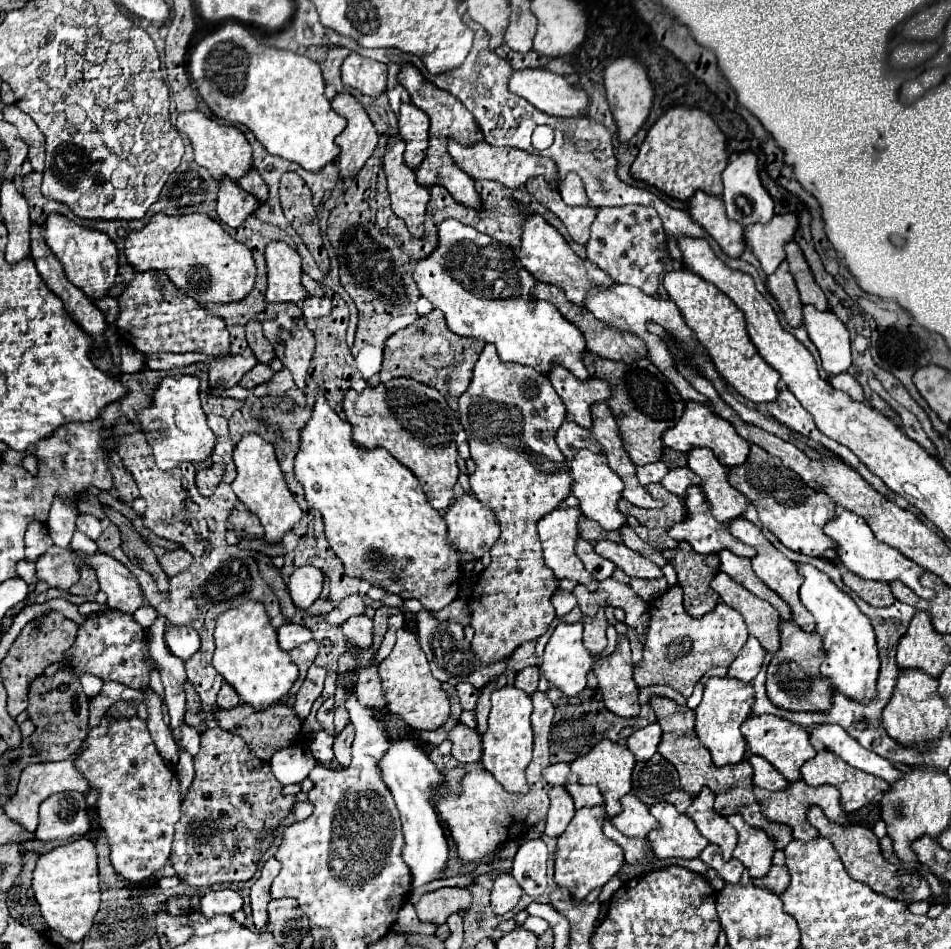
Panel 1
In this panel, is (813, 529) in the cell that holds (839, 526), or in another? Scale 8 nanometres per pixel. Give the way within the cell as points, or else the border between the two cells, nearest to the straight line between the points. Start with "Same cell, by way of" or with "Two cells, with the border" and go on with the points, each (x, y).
Two cells, with the border (834, 553), (837, 549), (837, 543), (832, 538), (829, 538), (827, 534), (825, 534), (824, 527), (835, 517), (836, 507)

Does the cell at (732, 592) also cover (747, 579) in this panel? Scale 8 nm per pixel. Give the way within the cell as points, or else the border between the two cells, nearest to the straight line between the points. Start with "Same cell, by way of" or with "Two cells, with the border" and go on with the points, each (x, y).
Two cells, with the border (720, 571), (724, 572), (731, 580), (740, 584), (743, 588), (749, 590), (757, 598), (769, 602), (779, 612), (782, 620)

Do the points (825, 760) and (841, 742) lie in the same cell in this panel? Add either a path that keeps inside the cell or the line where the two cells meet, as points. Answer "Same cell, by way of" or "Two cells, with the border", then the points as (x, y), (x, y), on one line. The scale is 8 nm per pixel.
Two cells, with the border (826, 749), (837, 754), (847, 764), (863, 770), (863, 772), (868, 772), (873, 776), (878, 776), (890, 785)

